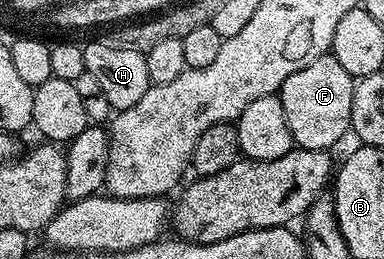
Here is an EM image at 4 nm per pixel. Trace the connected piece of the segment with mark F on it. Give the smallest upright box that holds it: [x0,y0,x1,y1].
[279,53,356,151]

